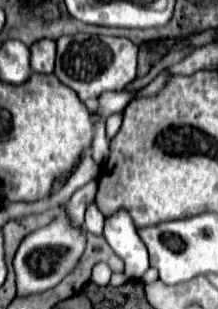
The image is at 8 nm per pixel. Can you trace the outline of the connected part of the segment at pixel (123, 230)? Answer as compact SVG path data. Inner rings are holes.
M119 210L117 214L109 216L105 220L103 236L113 252L125 262L125 276L129 280L139 280L149 268L149 256L129 214Z

